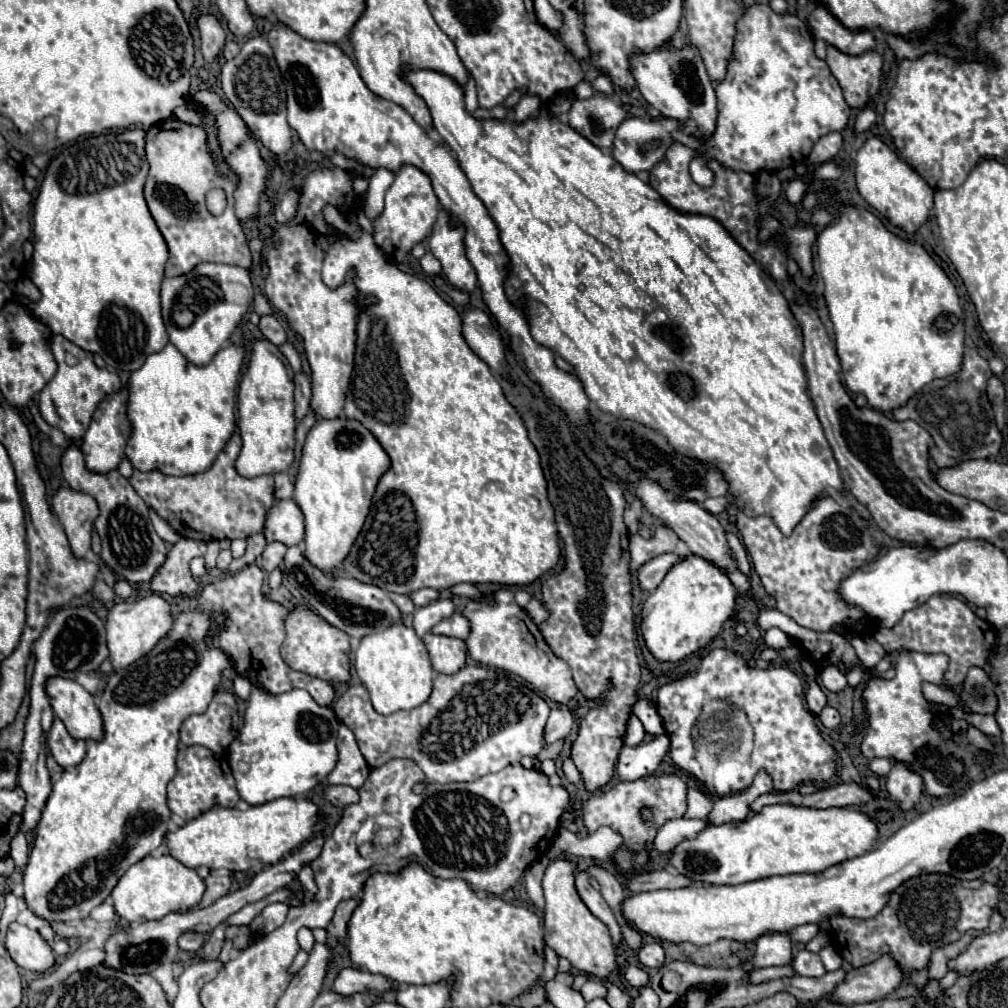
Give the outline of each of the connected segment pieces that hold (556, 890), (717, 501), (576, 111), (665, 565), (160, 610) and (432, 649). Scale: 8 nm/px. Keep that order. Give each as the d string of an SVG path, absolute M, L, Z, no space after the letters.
M555 860L545 868L543 892L545 892L545 942L559 956L567 958L571 966L583 974L605 978L615 968L615 948L607 926L597 920L583 900L577 896L575 888L577 864L571 860Z
M709 498L709 500L703 502L703 506L705 506L711 514L721 514L721 512L725 512L725 508L729 506L729 502L727 502L727 498Z
M595 94L589 100L575 100L569 110L569 126L597 148L611 148L615 130L625 120L629 106L615 104L609 96Z
M661 554L661 556L655 556L651 558L647 564L643 564L637 572L637 580L639 580L639 586L647 592L655 590L661 580L665 578L665 574L669 572L669 568L679 562L681 556L675 556L675 554Z
M149 594L137 602L119 602L115 604L105 618L105 632L107 632L107 648L109 648L109 662L115 670L125 668L145 656L161 636L169 632L173 624L173 616L169 604L159 594Z
M425 634L423 642L429 650L433 670L439 674L453 674L465 666L467 660L467 644L459 638Z

